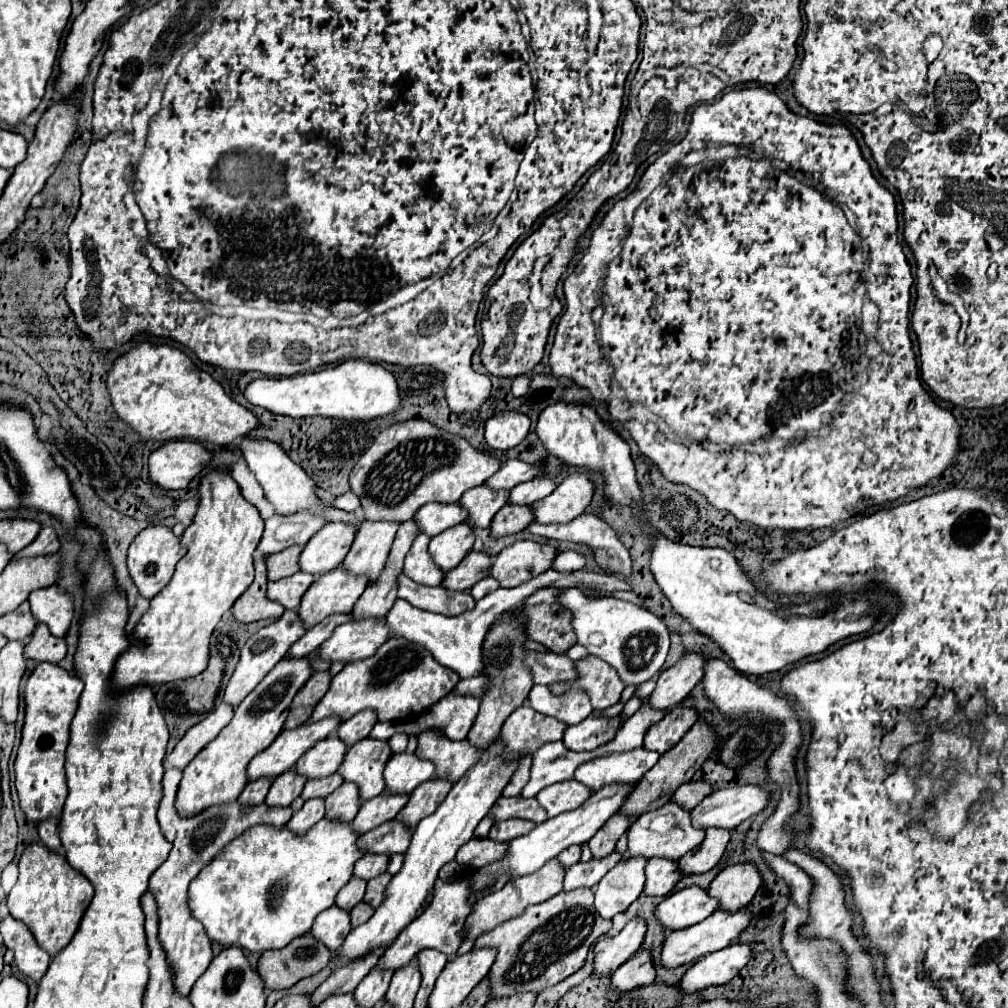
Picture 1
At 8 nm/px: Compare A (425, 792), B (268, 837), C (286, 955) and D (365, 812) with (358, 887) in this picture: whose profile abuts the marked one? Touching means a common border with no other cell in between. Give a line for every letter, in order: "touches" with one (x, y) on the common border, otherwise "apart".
A: apart
B: touches (341, 888)
C: apart
D: apart

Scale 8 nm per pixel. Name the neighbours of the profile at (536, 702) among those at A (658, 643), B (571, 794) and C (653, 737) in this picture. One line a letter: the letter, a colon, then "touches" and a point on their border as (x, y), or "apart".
A: apart
B: apart
C: apart

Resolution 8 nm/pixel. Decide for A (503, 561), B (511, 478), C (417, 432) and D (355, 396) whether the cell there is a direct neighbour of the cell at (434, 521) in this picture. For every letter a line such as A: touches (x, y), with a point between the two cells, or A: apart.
A: apart
B: apart
C: touches (434, 501)
D: apart

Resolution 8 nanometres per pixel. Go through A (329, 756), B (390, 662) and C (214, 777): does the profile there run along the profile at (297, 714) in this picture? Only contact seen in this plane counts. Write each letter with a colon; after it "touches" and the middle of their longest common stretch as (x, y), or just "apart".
A: apart
B: touches (320, 699)
C: touches (294, 697)

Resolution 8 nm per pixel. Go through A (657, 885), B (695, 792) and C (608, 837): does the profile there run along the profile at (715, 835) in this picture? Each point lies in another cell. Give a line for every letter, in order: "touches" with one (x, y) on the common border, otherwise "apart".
A: touches (679, 869)
B: apart
C: apart

